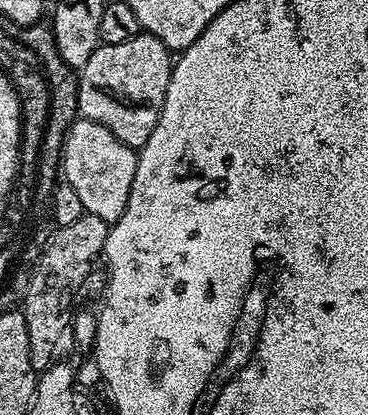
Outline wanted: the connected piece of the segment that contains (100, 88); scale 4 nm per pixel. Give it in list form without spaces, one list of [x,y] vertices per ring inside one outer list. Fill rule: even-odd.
[[[139,33],[131,40],[125,41],[123,44],[101,44],[98,45],[95,52],[91,52],[91,60],[87,60],[85,66],[80,67],[77,83],[79,84],[79,114],[82,118],[90,118],[95,124],[103,124],[103,128],[107,128],[119,140],[123,140],[123,144],[140,148],[147,144],[147,140],[151,136],[151,132],[155,132],[155,124],[159,124],[159,116],[163,112],[163,100],[167,100],[167,84],[171,80],[171,72],[173,71],[174,59],[171,57],[169,49],[162,44],[155,36],[147,33]]]

